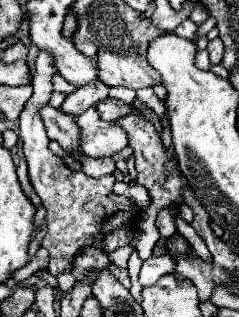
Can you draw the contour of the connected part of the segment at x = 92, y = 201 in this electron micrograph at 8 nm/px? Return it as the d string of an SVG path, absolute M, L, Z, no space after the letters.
M40 51L38 59L36 59L36 73L32 79L34 95L28 99L24 111L20 113L20 139L22 139L24 157L28 163L28 175L34 185L36 195L42 199L42 205L46 209L46 235L44 235L42 247L48 249L48 253L50 253L48 271L52 275L70 271L72 259L76 257L76 253L80 253L80 249L84 249L88 245L100 247L106 233L110 233L138 217L138 207L130 199L120 197L112 191L112 185L116 181L114 175L104 175L100 179L86 177L82 171L72 171L62 157L54 155L48 149L50 139L40 121L38 109L40 109L40 105L46 105L50 101L54 73L56 73L56 69L52 65L52 57L48 57L48 53Z

